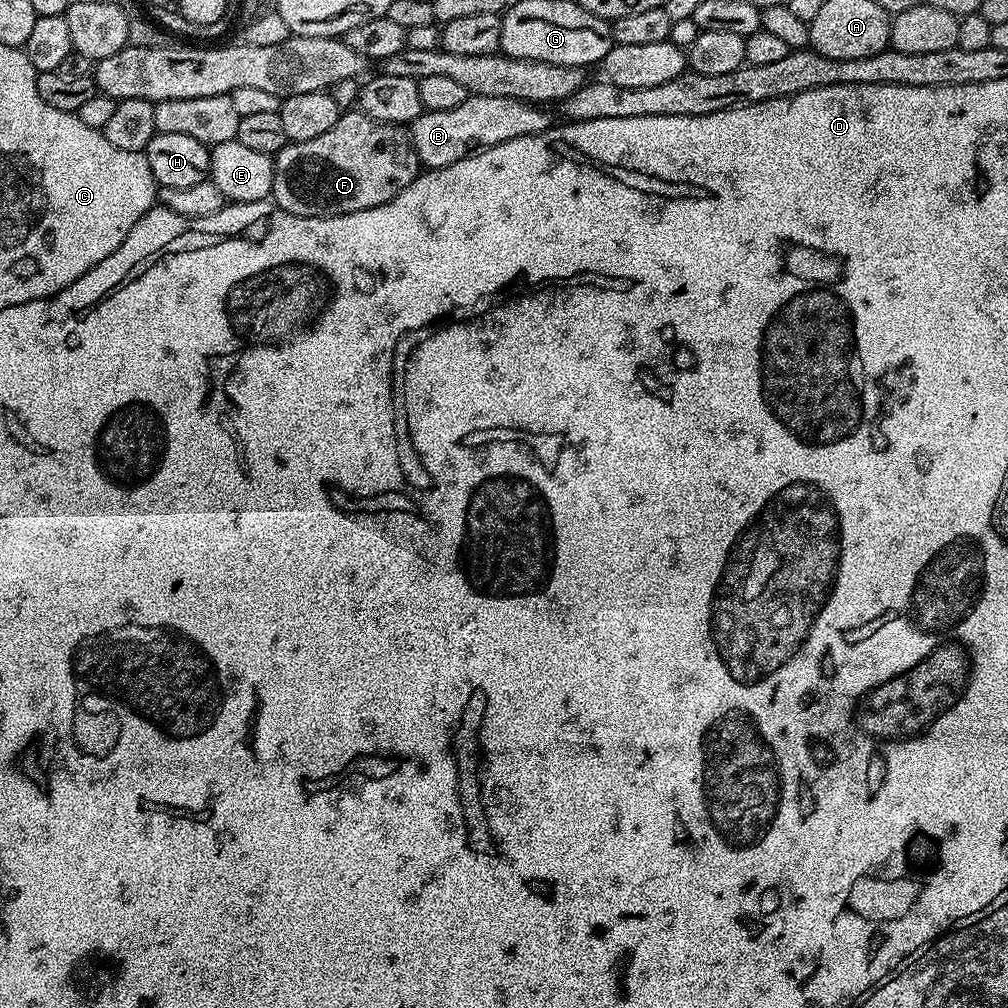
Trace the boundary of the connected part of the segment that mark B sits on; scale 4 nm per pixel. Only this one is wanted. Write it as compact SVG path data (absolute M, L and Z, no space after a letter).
M468 95L462 106L454 110L421 112L410 125L410 139L425 169L445 168L483 149L493 148L514 138L542 134L553 127L554 120L543 107L514 98L490 98Z

